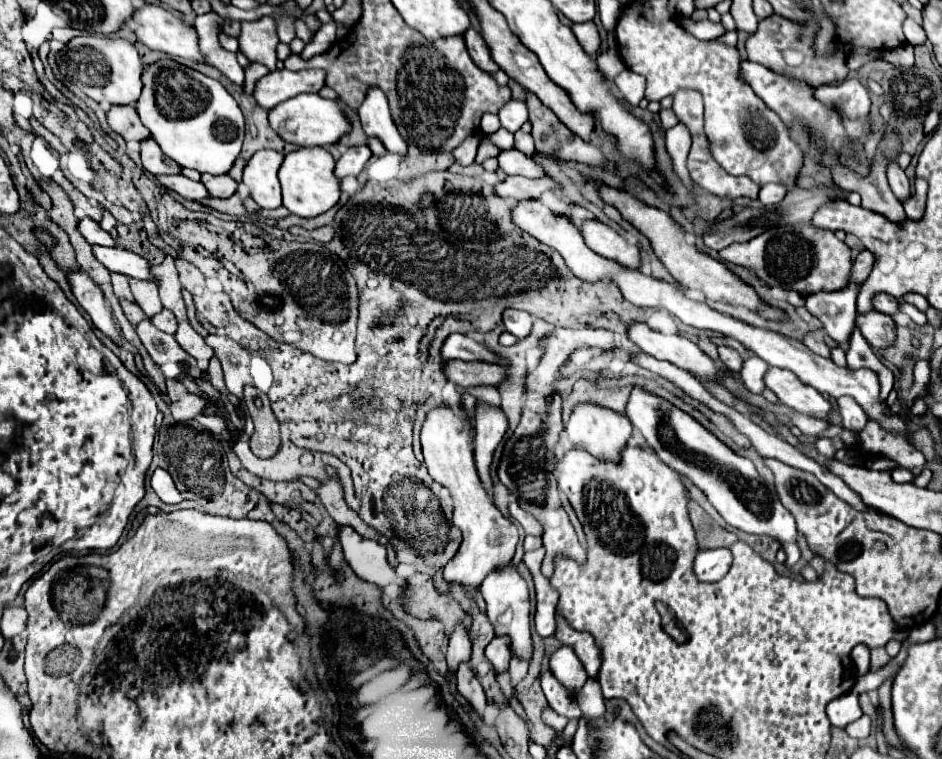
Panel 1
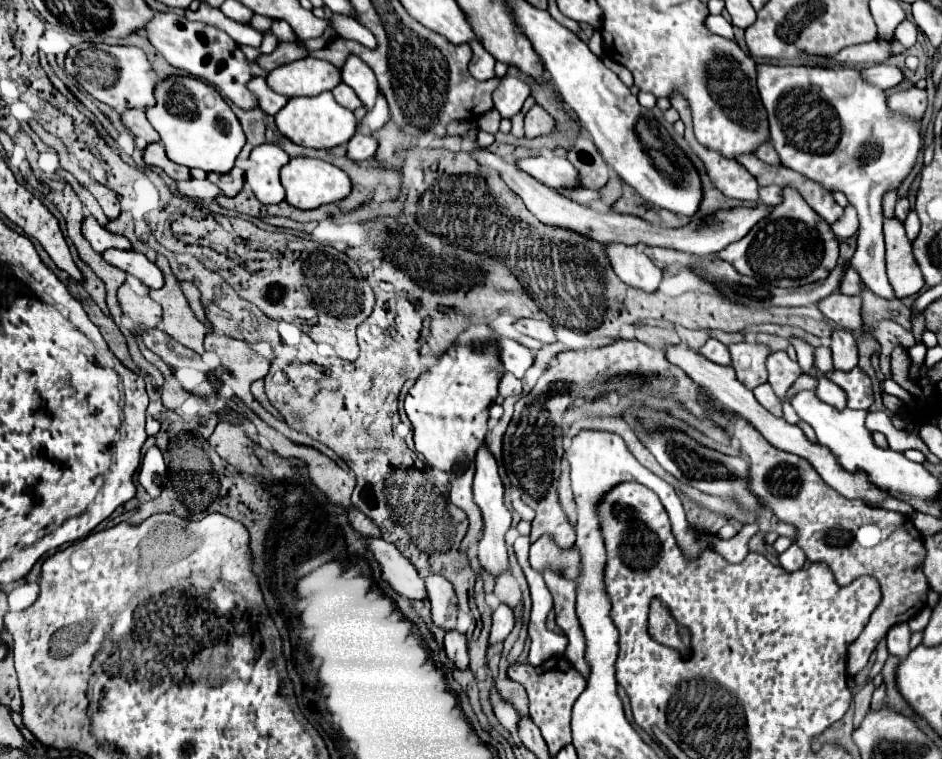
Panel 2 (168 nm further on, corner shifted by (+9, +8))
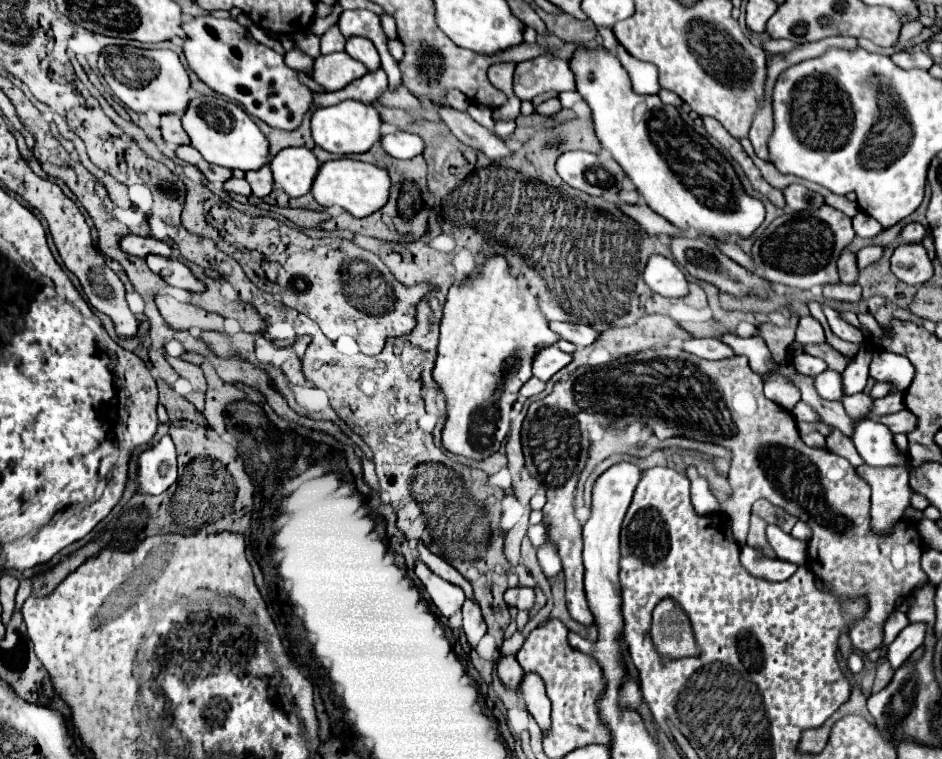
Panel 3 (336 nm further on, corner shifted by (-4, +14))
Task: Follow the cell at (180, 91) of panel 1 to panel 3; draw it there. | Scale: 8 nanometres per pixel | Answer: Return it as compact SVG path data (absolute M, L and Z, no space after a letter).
M194 98L188 106L188 112L182 116L182 126L188 132L192 146L202 154L210 164L238 168L238 170L260 170L266 164L270 144L254 120L238 106L224 98Z

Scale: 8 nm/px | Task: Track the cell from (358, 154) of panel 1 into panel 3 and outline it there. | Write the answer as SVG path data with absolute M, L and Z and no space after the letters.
M394 132L394 134L384 134L384 140L380 142L382 148L400 160L410 160L418 154L424 152L424 140L416 134L408 134L408 132Z

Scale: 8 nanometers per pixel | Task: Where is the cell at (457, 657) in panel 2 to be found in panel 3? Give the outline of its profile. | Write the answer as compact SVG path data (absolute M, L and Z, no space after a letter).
M466 598L464 606L462 606L462 616L464 616L464 632L466 638L472 646L478 644L478 640L486 634L486 622L482 618L480 606L474 598Z

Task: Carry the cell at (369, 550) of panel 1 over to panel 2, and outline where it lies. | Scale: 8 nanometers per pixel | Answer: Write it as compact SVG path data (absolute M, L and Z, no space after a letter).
M365 538L365 548L381 566L383 582L387 582L397 594L409 600L427 598L425 584L419 578L417 568L397 550L395 544L389 544L381 538Z

